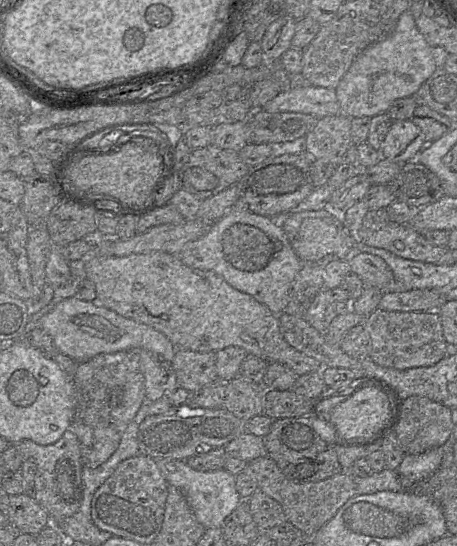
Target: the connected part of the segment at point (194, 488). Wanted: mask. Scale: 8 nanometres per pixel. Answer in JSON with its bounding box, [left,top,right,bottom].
[159,459,243,529]

